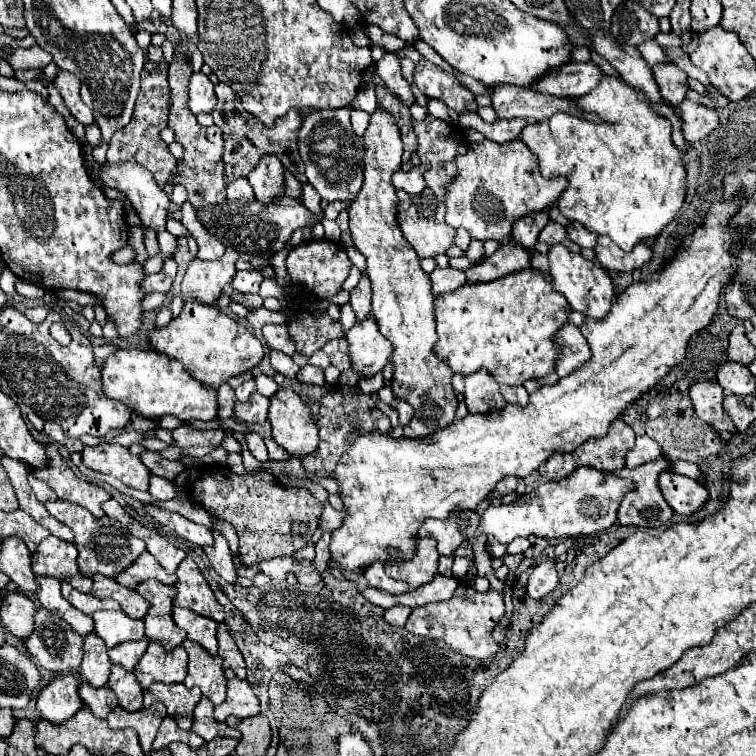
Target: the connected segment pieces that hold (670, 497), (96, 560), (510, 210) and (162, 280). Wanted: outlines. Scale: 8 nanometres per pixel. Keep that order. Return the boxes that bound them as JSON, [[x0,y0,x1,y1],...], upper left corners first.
[[658,470,708,516],[44,500,146,578],[446,140,568,244],[140,274,172,294]]

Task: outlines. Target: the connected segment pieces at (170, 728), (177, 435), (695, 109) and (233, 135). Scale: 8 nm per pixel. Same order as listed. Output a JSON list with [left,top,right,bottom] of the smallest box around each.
[[154,718,180,750],[172,426,224,448],[680,100,718,142],[212,82,306,182]]

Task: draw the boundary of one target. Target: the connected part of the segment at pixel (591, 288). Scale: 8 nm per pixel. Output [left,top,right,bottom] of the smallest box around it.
[548,244,614,320]

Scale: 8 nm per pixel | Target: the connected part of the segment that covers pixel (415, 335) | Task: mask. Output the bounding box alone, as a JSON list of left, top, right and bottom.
[350,108,458,438]

